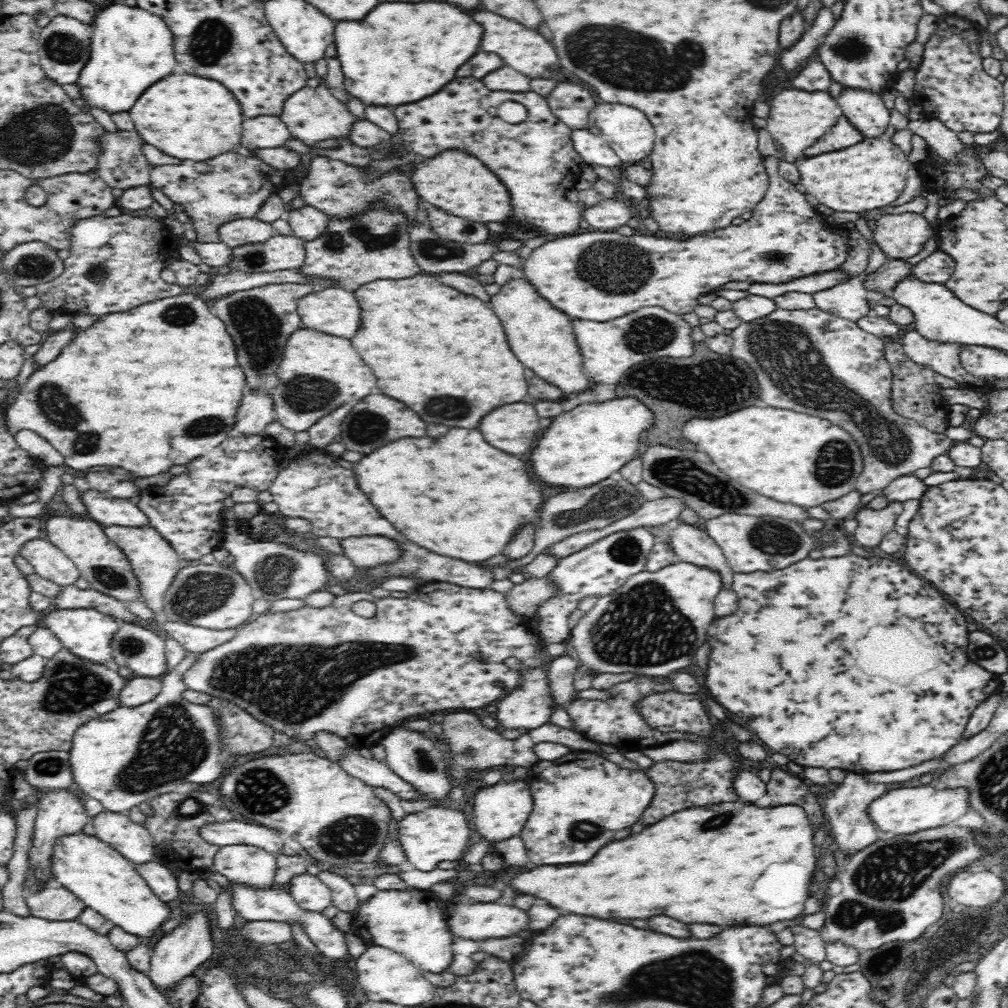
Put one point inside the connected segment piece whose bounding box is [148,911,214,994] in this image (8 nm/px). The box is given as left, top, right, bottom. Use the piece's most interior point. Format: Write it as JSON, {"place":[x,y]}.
{"place":[177,954]}

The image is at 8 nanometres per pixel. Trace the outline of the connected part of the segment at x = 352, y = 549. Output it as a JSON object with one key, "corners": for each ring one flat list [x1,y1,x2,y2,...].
{"corners":[[359,535,340,539,345,555,359,569,390,564,402,556,400,544,386,536]]}

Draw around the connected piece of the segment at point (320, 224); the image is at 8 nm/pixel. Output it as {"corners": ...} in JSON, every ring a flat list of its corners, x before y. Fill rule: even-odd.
{"corners":[[310,205,292,209,287,216,290,228,294,232,293,235,299,239,304,239,304,242,320,236,326,230,330,219,326,213]]}

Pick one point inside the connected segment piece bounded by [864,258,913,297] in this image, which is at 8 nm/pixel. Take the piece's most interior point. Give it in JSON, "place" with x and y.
{"place":[882,281]}

